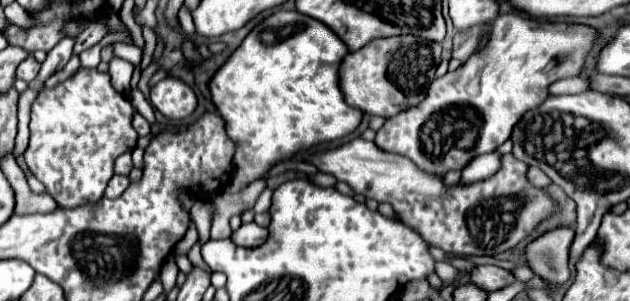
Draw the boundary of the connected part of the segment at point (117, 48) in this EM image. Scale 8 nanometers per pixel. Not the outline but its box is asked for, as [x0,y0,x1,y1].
[113,42,142,67]

